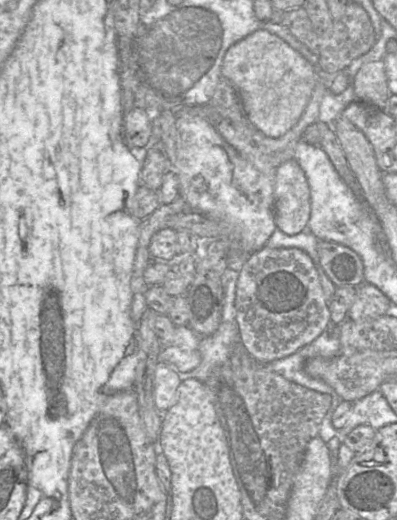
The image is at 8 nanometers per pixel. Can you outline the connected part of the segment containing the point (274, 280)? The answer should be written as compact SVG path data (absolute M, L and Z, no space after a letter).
M262 247L260 250L248 256L244 263L236 282L236 297L235 297L236 321L239 329L239 341L245 346L249 354L259 363L270 363L274 360L285 358L305 345L313 342L327 327L331 321L331 315L328 309L328 304L324 297L324 292L321 286L319 275L309 255L298 248L269 248Z

